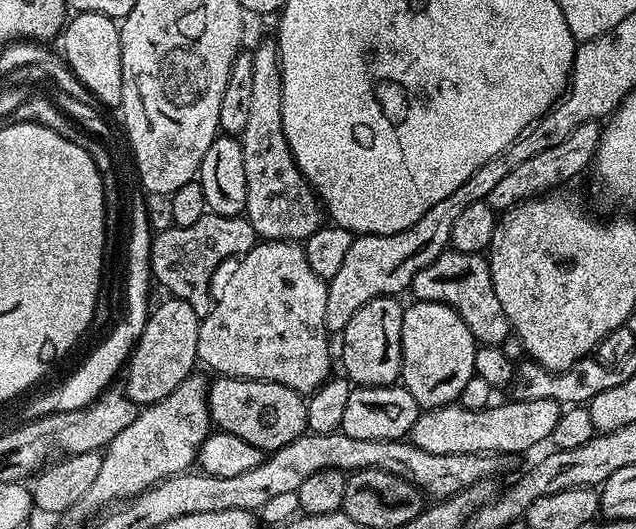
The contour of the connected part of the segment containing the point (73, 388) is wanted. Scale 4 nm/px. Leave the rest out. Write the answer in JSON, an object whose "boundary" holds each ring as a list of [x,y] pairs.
{"boundary":[[[138,203],[134,212],[130,215],[130,240],[126,243],[126,312],[122,320],[106,335],[106,340],[63,381],[59,387],[46,391],[35,403],[26,407],[27,420],[41,419],[44,415],[59,415],[65,411],[75,411],[86,407],[97,399],[107,387],[115,382],[114,374],[125,368],[131,351],[138,344],[140,333],[144,333],[146,317],[152,310],[150,299],[150,287],[152,288],[152,276],[150,274],[150,219],[146,216],[146,207]]]}

